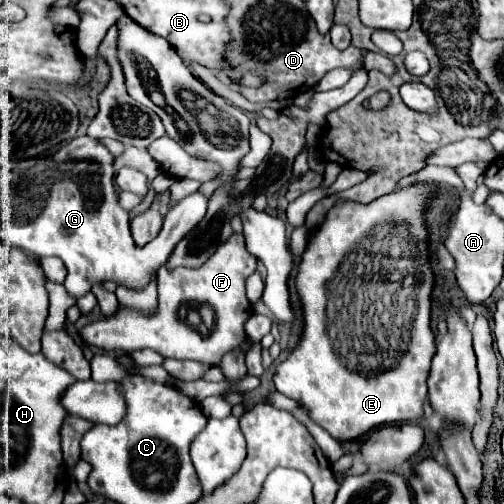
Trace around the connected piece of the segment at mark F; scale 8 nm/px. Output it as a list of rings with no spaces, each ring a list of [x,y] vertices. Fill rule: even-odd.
[[[232,233],[226,243],[216,249],[216,253],[198,269],[174,269],[168,271],[162,267],[158,273],[158,313],[154,317],[144,317],[140,313],[132,313],[132,309],[120,307],[120,313],[116,317],[92,321],[84,325],[78,333],[78,337],[86,345],[94,345],[106,351],[117,349],[120,351],[132,351],[142,349],[156,349],[164,357],[172,359],[192,359],[202,361],[210,367],[218,365],[222,355],[230,349],[238,347],[244,339],[244,321],[250,317],[250,303],[246,299],[244,283],[246,279],[256,271],[256,257],[248,253],[244,235]],[[208,305],[214,313],[212,327],[196,327],[186,321],[186,309],[194,309]]]

